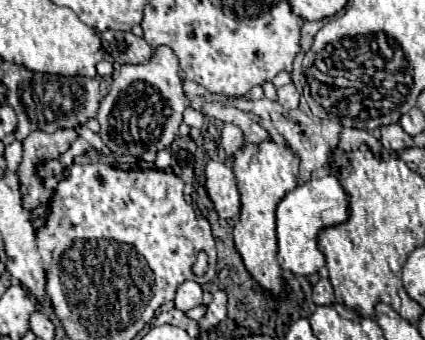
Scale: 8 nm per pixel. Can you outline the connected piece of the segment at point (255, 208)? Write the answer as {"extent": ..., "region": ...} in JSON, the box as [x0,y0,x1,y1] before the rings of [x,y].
{"extent":[233,141,299,297],"region":[[[263,141],[261,145],[245,145],[233,159],[233,173],[241,193],[241,217],[235,225],[235,247],[249,271],[263,291],[283,297],[285,279],[277,263],[277,235],[275,235],[275,209],[279,201],[297,187],[299,161],[297,155],[281,143]]]}

